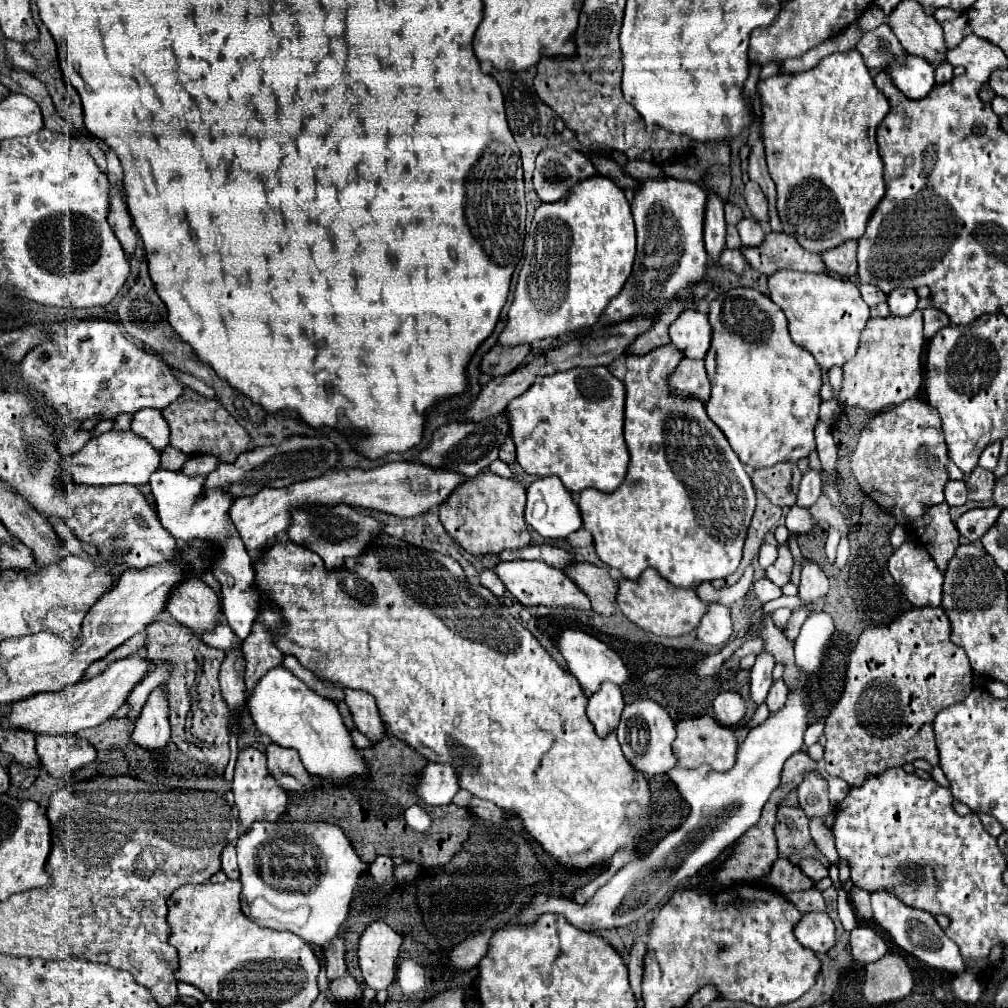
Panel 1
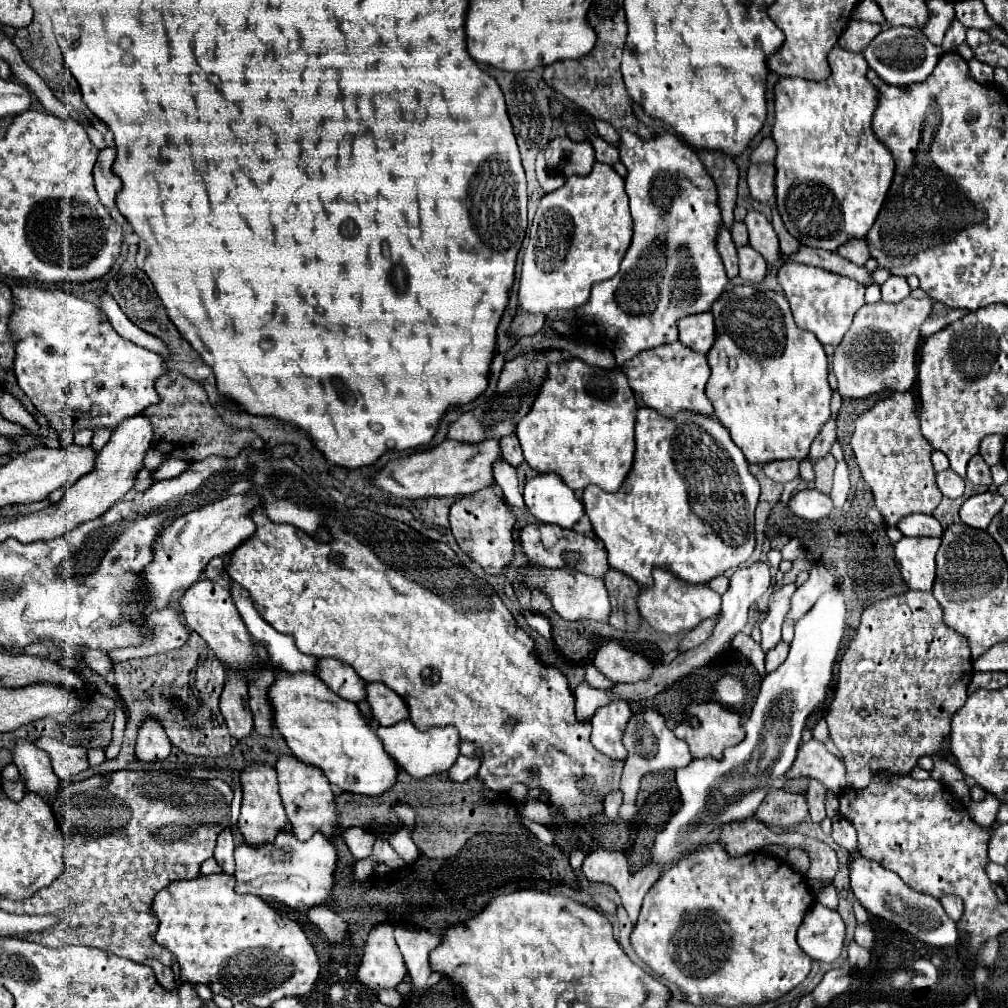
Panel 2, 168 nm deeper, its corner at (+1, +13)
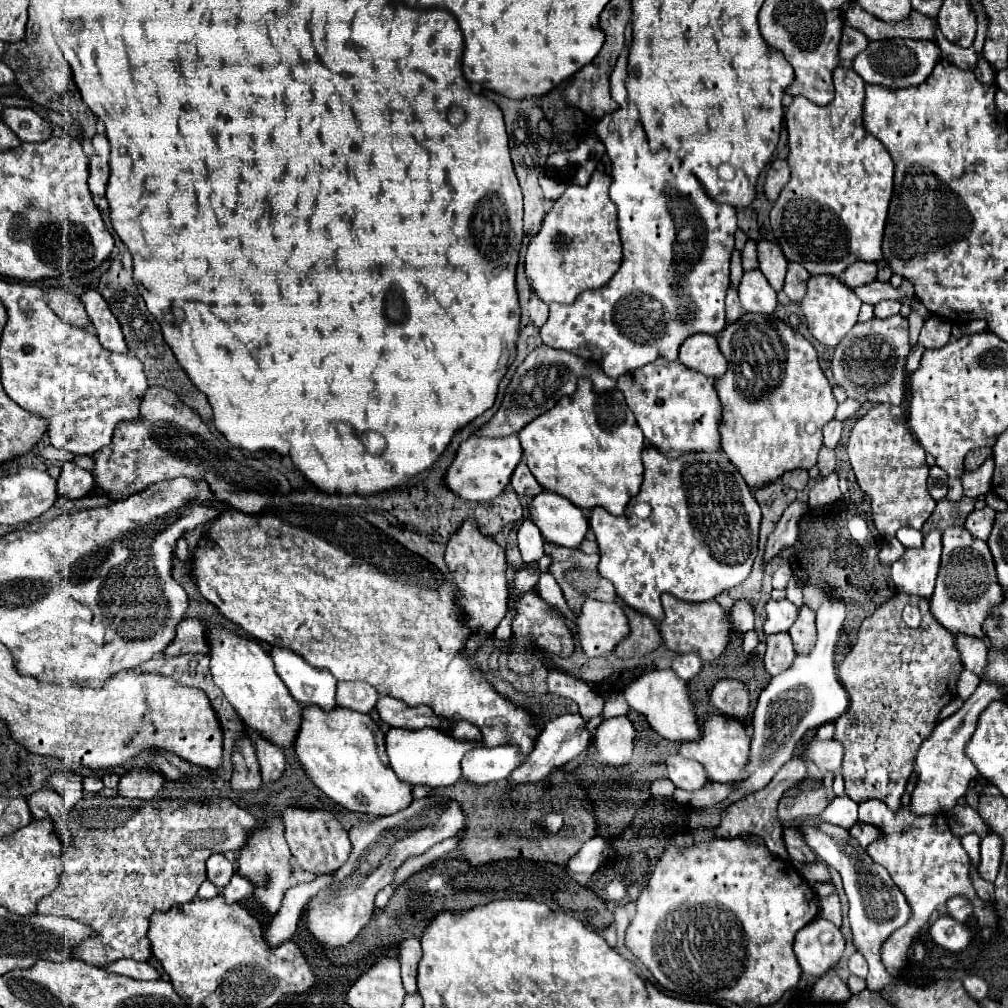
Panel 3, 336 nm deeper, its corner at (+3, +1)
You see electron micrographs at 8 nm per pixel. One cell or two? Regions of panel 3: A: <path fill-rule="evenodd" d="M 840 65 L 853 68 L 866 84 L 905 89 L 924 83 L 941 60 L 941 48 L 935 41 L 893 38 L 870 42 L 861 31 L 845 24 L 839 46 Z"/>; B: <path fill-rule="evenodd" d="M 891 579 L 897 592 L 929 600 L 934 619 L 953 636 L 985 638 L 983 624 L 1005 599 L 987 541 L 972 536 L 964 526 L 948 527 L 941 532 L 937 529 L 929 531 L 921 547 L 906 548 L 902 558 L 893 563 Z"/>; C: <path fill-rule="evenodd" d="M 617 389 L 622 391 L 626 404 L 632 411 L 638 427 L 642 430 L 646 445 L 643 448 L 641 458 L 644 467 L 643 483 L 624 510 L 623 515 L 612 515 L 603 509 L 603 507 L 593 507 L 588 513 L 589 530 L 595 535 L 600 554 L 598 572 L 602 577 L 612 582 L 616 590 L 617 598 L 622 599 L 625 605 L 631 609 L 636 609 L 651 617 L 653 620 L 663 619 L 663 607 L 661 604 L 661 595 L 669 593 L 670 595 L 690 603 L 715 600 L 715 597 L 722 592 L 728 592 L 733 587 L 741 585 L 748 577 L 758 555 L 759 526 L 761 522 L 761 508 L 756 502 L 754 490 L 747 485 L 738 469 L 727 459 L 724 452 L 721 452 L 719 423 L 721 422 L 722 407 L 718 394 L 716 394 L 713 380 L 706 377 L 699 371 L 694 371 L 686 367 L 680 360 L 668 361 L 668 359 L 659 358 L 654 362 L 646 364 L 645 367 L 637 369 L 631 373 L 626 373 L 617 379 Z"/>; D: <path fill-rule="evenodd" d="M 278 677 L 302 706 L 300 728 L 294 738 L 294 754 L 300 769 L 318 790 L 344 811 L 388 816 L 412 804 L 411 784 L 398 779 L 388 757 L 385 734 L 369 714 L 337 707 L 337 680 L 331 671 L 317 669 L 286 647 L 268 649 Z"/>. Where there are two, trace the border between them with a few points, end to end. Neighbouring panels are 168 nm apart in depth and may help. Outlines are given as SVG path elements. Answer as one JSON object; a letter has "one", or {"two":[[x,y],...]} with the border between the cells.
{"A":{"two":[[870,44],[852,60],[851,65]]},"B":{"two":[[941,532],[940,561],[930,599]]},"C":{"two":[[646,444],[656,446],[663,453],[671,457],[693,451],[720,450]]},"D":{"two":[[302,706],[316,705],[323,709],[336,707]]}}

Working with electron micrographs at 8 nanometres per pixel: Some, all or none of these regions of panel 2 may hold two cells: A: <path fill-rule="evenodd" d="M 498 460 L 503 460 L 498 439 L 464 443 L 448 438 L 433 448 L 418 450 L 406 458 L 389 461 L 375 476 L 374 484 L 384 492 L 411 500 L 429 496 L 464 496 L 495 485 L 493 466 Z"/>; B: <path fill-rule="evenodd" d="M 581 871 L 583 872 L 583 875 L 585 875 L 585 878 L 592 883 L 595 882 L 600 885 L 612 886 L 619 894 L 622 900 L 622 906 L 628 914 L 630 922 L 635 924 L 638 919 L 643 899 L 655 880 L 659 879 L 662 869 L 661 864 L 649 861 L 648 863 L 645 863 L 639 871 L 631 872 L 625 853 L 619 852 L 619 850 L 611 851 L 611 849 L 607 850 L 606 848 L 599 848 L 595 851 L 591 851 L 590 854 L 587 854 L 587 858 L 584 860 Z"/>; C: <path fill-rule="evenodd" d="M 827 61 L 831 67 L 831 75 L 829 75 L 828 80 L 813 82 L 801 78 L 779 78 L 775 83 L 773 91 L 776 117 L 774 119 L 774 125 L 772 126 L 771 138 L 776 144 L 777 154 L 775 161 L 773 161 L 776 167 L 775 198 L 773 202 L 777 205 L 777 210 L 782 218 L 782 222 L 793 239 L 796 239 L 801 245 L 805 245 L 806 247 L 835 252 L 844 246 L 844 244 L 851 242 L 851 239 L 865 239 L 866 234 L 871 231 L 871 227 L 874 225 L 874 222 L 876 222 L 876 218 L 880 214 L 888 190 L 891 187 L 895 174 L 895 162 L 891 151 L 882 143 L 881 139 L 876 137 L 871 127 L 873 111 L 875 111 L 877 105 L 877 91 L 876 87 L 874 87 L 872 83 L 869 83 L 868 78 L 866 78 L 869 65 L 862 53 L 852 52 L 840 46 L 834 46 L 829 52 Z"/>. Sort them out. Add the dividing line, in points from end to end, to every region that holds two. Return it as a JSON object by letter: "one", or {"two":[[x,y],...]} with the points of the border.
{"A":"one","B":"one","C":"one"}

